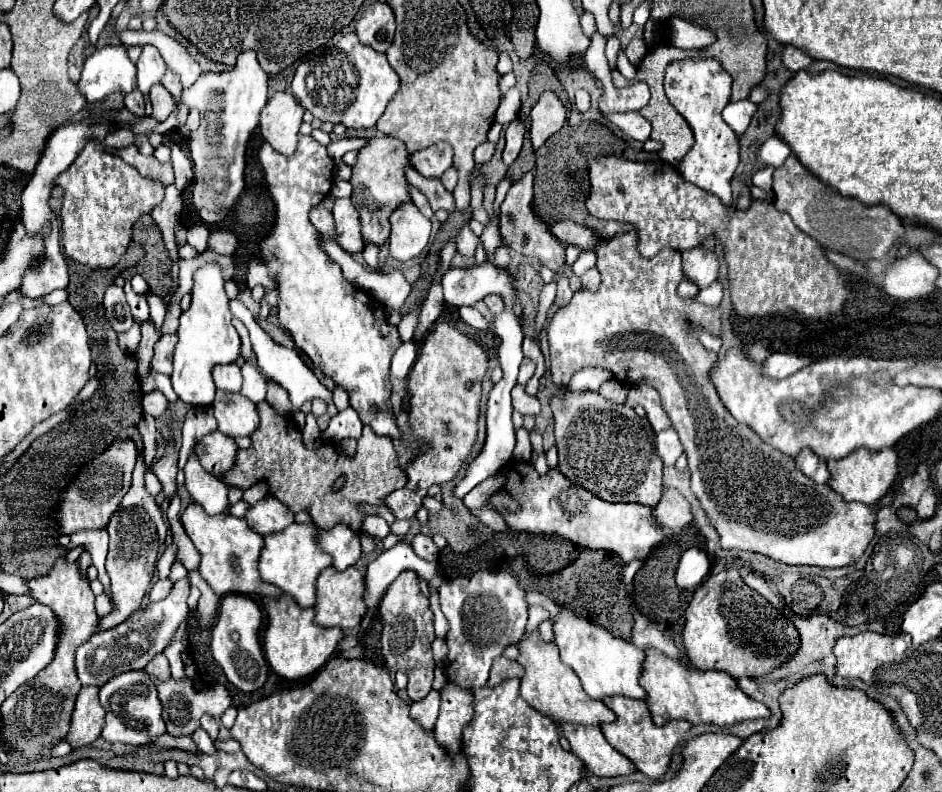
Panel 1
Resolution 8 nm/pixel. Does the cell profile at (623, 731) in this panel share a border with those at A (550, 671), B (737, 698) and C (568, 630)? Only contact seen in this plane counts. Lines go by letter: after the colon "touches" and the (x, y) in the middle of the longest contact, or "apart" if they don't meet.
A: touches (612, 711)
B: touches (665, 723)
C: touches (626, 697)

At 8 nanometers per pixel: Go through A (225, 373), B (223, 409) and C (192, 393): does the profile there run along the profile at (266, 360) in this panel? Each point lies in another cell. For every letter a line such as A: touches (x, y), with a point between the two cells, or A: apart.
A: apart
B: apart
C: touches (228, 308)

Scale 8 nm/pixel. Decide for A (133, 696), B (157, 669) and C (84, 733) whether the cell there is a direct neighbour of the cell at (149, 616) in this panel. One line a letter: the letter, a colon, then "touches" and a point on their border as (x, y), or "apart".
A: touches (121, 673)
B: touches (151, 659)
C: touches (91, 685)

